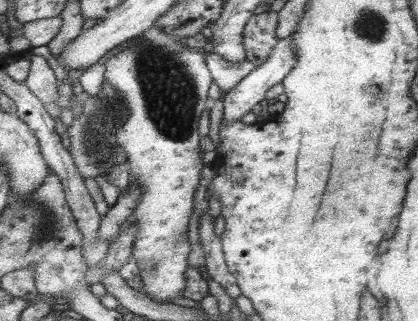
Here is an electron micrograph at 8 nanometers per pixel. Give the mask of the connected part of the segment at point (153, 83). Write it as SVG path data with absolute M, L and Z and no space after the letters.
M159 25L152 26L134 39L137 41L133 45L106 61L104 79L115 87L131 111L128 123L119 129L116 137L127 151L133 181L144 190L132 219L137 225L135 260L146 297L158 303L180 303L184 299L186 271L190 269L189 223L194 215L194 193L200 183L200 171L205 166L202 163L198 123L209 107L208 89L214 79L207 58L204 60L204 52L198 53L196 48L189 48L184 39L166 33Z

